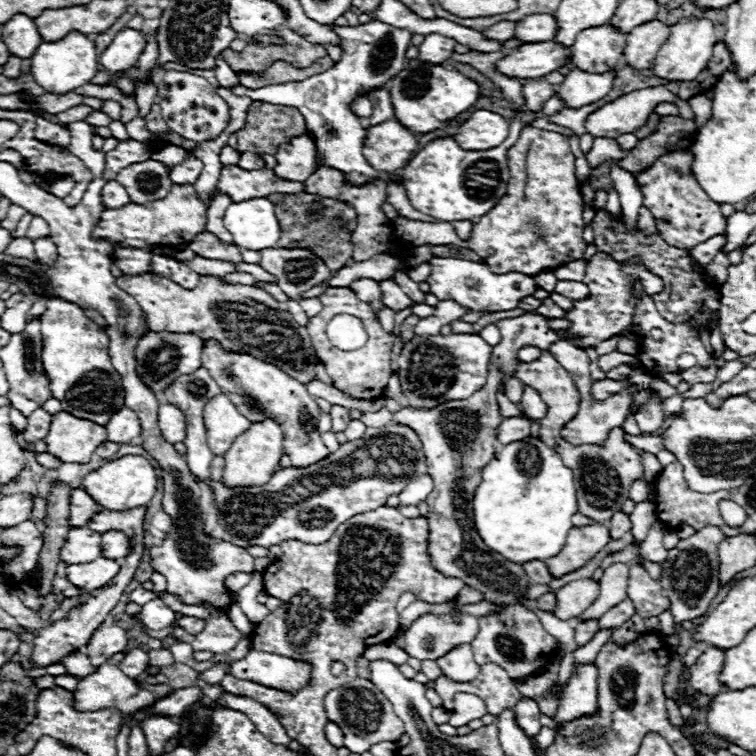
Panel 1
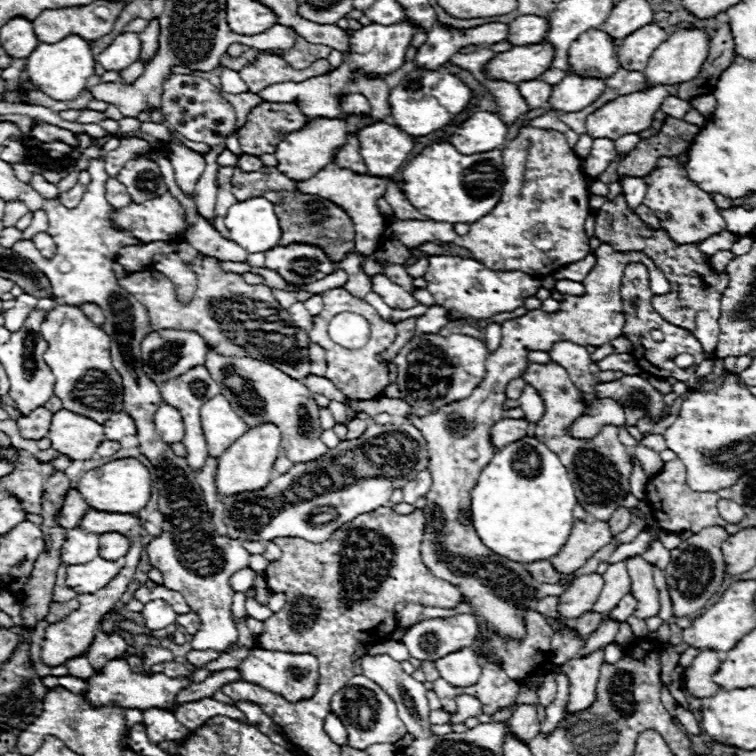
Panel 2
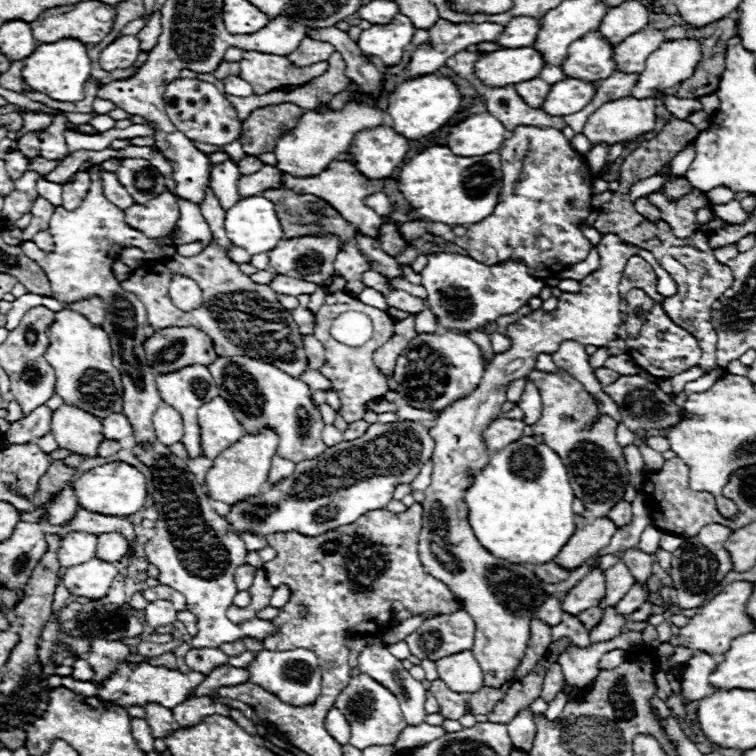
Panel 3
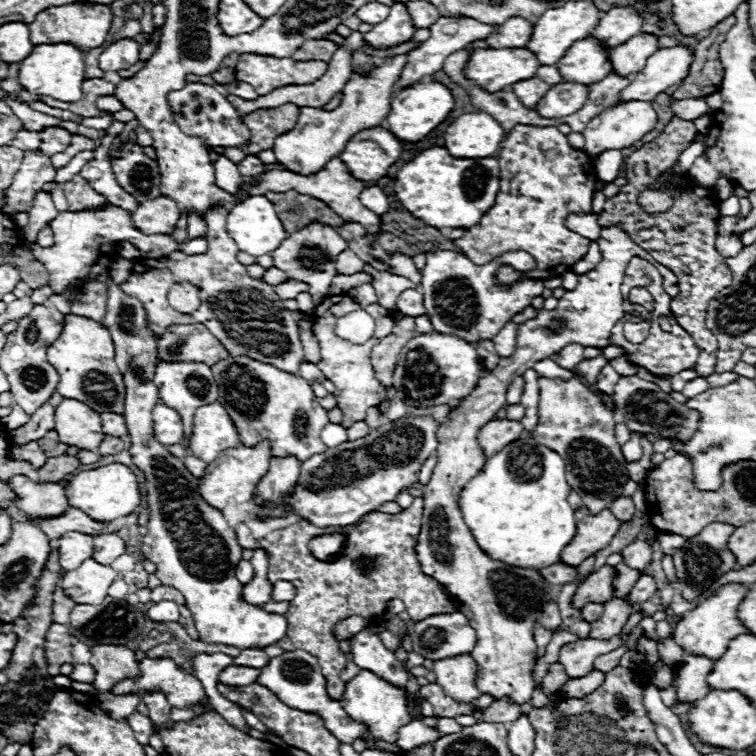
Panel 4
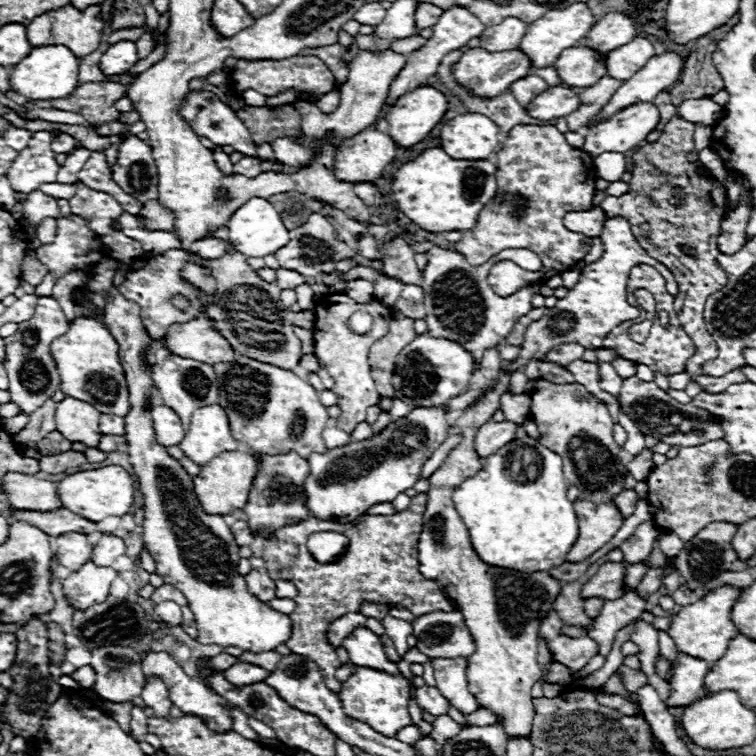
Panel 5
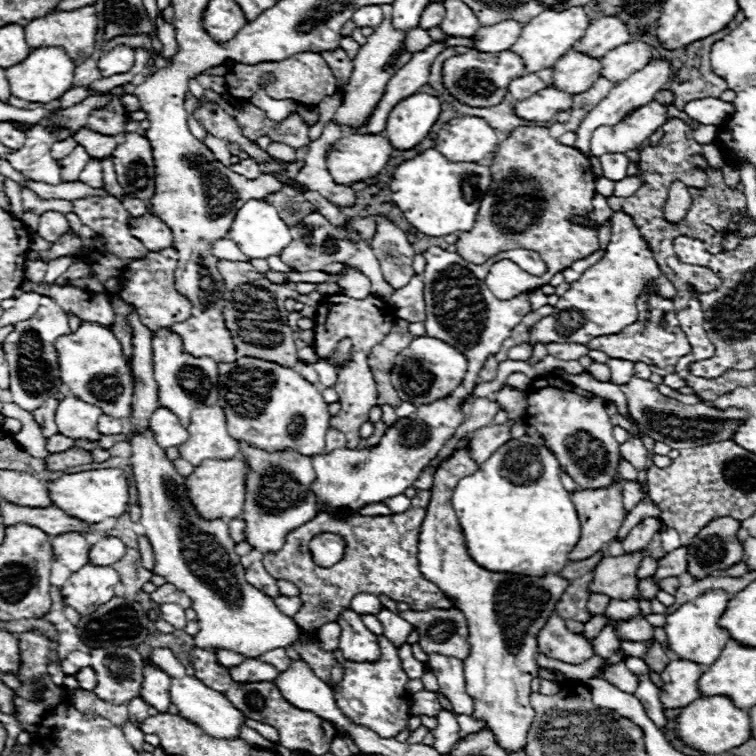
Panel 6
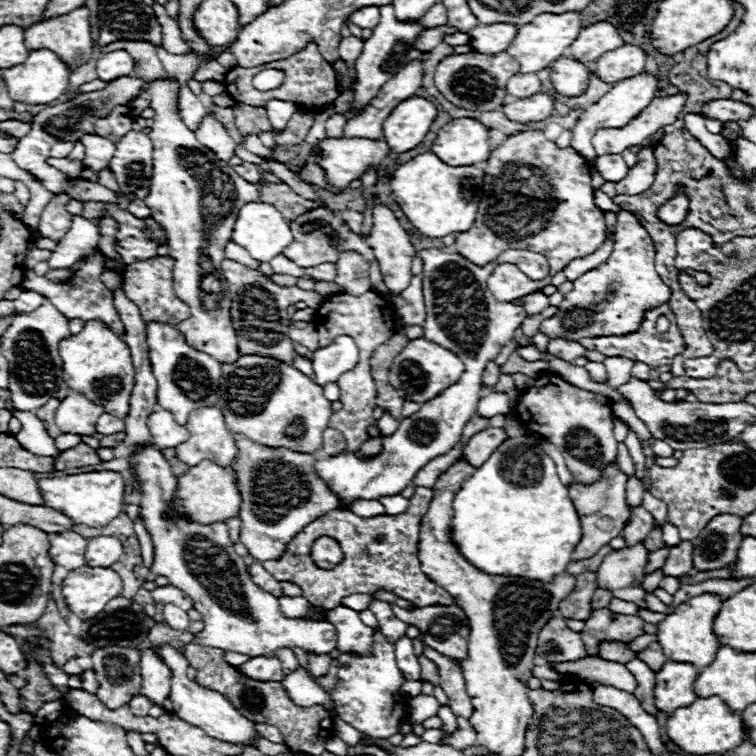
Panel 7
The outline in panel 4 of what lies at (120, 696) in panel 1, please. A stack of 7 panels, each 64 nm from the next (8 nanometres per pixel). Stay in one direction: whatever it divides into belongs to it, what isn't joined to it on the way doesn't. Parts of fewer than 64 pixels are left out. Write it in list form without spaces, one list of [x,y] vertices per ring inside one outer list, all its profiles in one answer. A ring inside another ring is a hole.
[[[144,658],[140,662],[140,676],[118,682],[112,688],[112,694],[114,696],[126,696],[126,694],[142,696],[142,694],[152,694],[152,690],[160,690],[168,698],[168,704],[174,708],[184,708],[188,704],[206,700],[202,682],[194,674],[182,672],[176,666],[176,662],[168,658],[160,658],[160,660]]]

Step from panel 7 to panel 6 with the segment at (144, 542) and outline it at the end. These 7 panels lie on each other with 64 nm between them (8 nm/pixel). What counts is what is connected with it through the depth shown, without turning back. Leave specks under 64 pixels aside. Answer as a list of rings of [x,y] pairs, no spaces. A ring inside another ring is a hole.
[[[140,536],[138,538],[138,548],[140,548],[140,562],[142,562],[142,566],[146,568],[146,570],[154,570],[154,552],[152,552],[152,546],[150,546],[150,542],[146,540],[146,536]]]

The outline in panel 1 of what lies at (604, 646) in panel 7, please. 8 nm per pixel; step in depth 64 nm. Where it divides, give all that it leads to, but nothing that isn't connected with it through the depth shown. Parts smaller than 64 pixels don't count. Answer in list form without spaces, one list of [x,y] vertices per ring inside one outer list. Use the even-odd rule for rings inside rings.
[[[598,630],[598,634],[586,646],[582,646],[574,652],[574,666],[580,666],[584,662],[592,662],[610,636],[612,636],[612,630]]]

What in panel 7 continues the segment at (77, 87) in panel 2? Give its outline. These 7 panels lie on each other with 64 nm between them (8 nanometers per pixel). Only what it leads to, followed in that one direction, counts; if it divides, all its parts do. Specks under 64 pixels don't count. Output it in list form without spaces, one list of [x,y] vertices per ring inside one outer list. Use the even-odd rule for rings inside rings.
[[[44,48],[44,50],[30,52],[22,64],[12,66],[12,68],[4,68],[2,76],[4,76],[4,82],[8,86],[12,100],[18,100],[24,104],[50,104],[68,92],[70,68],[52,50]]]

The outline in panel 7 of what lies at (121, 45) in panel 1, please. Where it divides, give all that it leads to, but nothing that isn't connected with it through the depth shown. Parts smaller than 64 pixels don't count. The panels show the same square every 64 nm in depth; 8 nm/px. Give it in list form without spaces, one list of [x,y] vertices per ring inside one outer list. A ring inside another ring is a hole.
[[[114,50],[104,54],[98,60],[98,78],[100,80],[116,80],[120,76],[128,76],[134,68],[134,60],[126,50]]]

